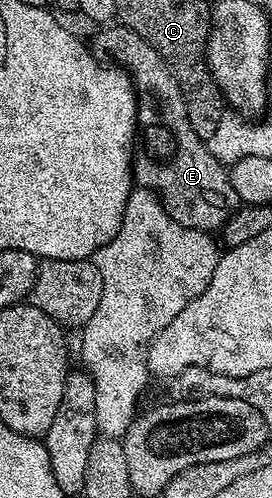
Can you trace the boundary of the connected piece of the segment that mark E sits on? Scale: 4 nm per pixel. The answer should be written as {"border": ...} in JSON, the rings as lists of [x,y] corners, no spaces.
{"border":[[[106,25],[94,35],[94,40],[89,40],[88,46],[95,55],[99,57],[105,57],[106,54],[111,51],[114,54],[113,62],[117,66],[123,68],[127,75],[130,76],[133,85],[134,93],[138,100],[138,121],[136,124],[136,146],[132,151],[132,179],[137,186],[146,187],[148,190],[153,191],[157,195],[159,201],[162,202],[162,207],[172,217],[172,221],[176,221],[180,225],[185,227],[195,227],[197,231],[205,231],[207,233],[213,232],[215,229],[220,229],[223,224],[227,223],[234,215],[234,212],[238,210],[240,202],[237,197],[236,190],[232,189],[232,184],[229,181],[229,173],[227,168],[222,163],[223,160],[219,156],[211,153],[210,150],[202,141],[192,141],[192,132],[190,130],[190,122],[188,121],[188,109],[184,109],[184,97],[180,93],[180,85],[176,81],[176,77],[170,71],[170,66],[163,61],[160,57],[160,53],[156,53],[156,49],[152,49],[152,45],[148,45],[148,41],[144,41],[144,37],[140,37],[136,33],[132,33],[126,27],[121,25]]]}

